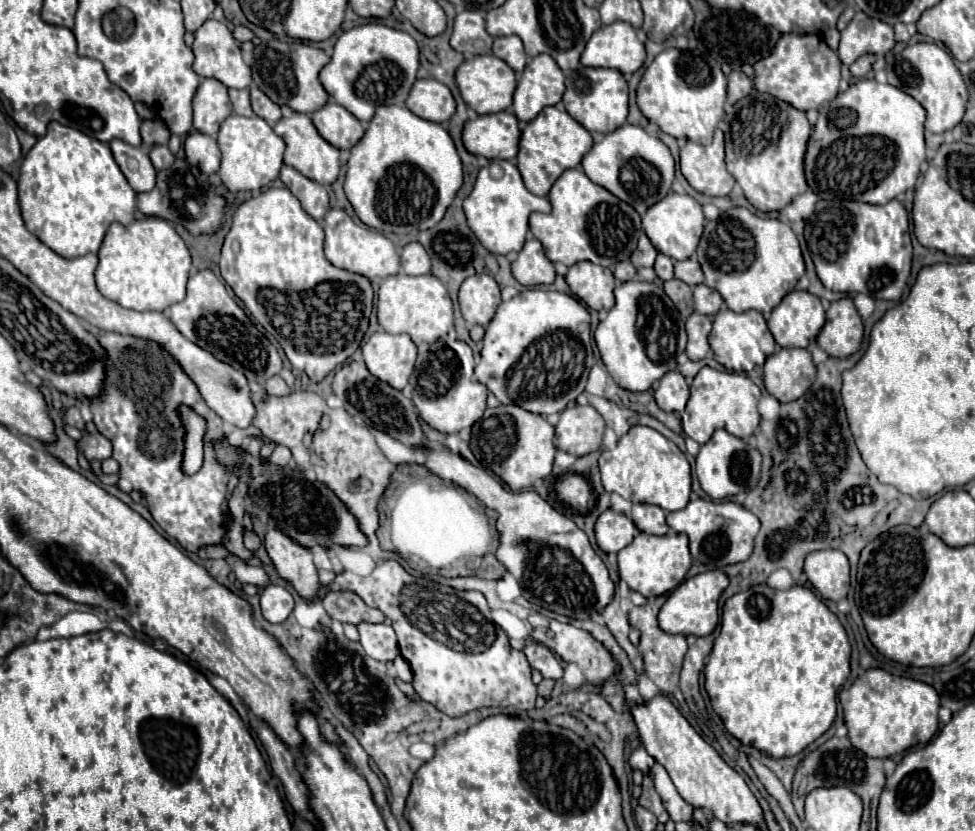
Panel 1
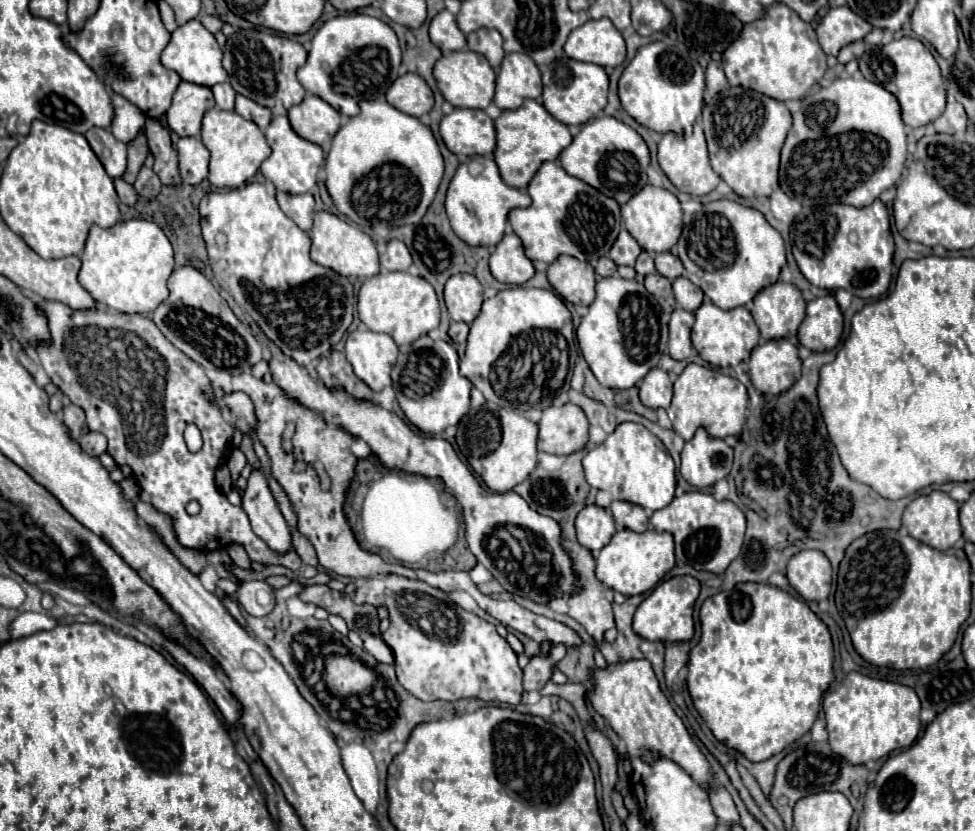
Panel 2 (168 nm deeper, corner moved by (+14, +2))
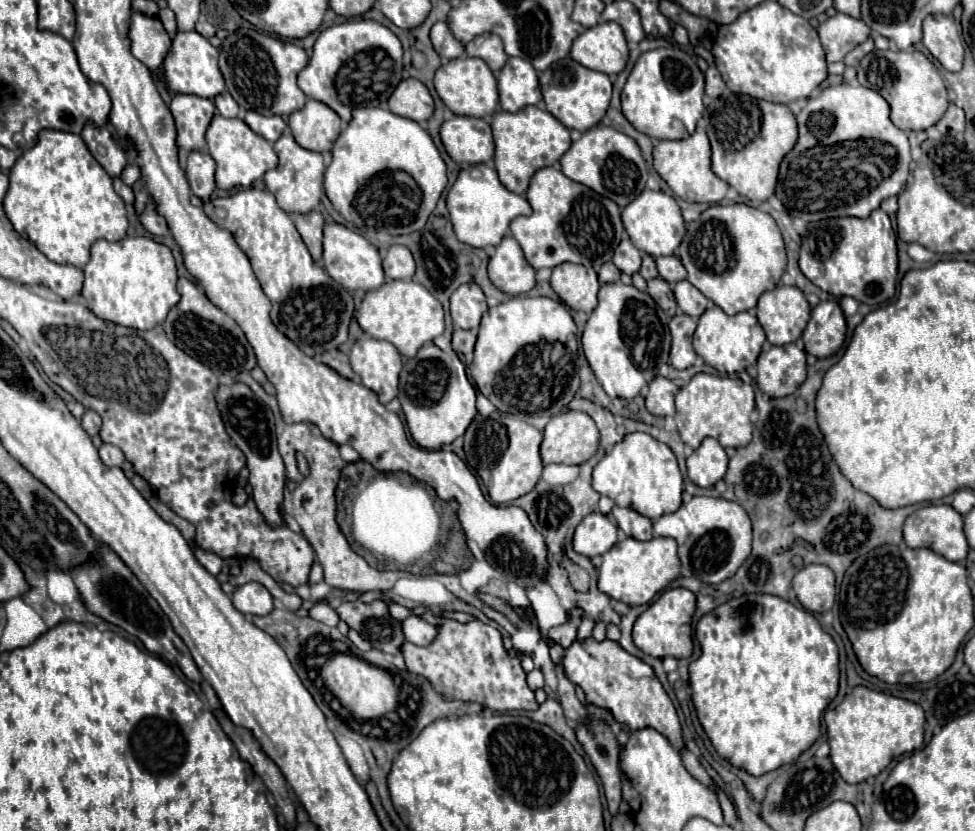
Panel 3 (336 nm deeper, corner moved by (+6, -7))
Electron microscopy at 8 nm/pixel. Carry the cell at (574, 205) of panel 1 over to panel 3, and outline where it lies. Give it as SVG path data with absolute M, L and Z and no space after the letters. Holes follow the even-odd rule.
M544 167L532 175L526 199L532 207L532 215L516 217L510 223L510 233L534 269L556 267L570 261L598 271L600 265L612 259L624 233L620 209L612 199L598 195L586 185L574 183L556 167Z

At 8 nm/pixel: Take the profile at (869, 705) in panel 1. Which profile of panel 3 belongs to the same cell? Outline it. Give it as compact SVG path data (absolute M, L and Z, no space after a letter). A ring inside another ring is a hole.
M854 687L836 709L824 713L830 759L848 783L862 783L884 771L892 759L916 751L924 741L924 711L920 705L888 693Z

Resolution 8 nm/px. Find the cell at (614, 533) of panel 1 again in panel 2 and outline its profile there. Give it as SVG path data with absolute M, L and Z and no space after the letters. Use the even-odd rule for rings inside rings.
M592 504L580 510L576 518L576 534L578 534L578 542L584 548L588 548L590 552L598 552L616 534L616 524L614 518L604 508Z

